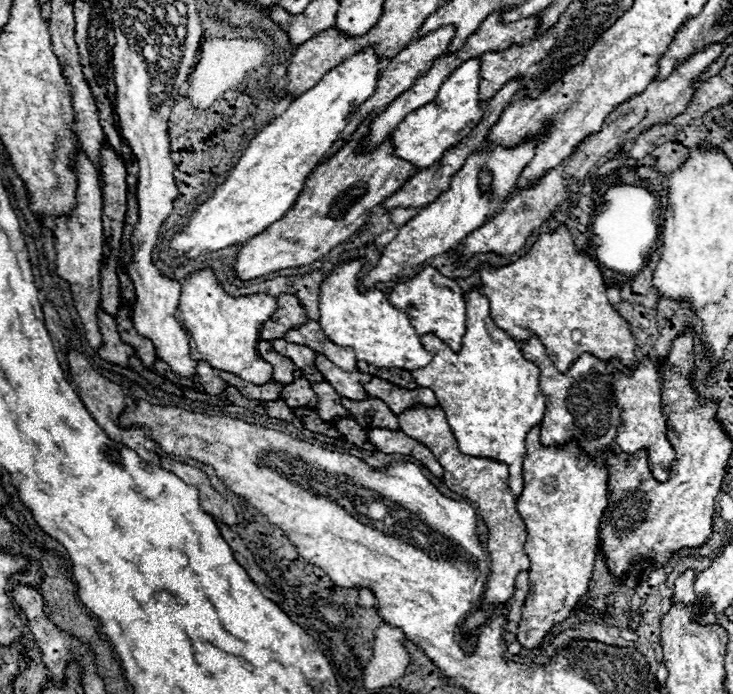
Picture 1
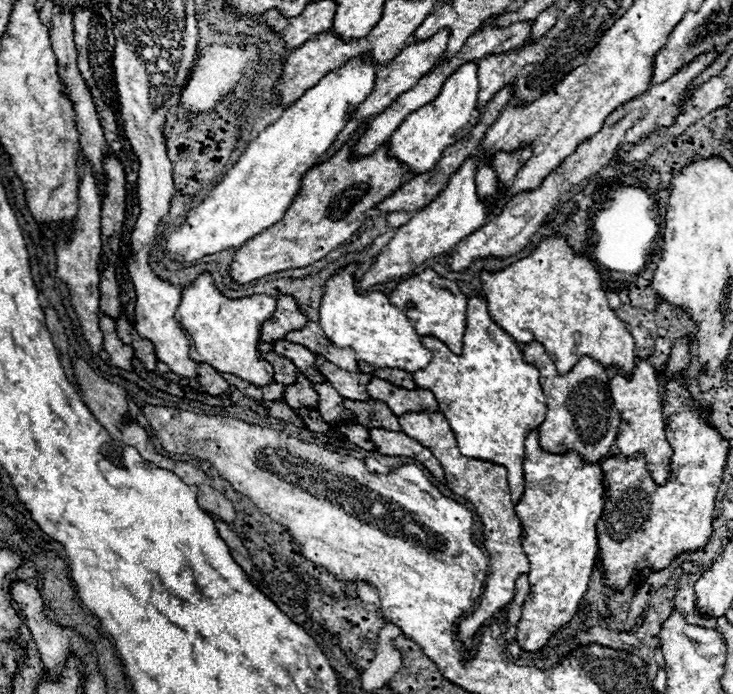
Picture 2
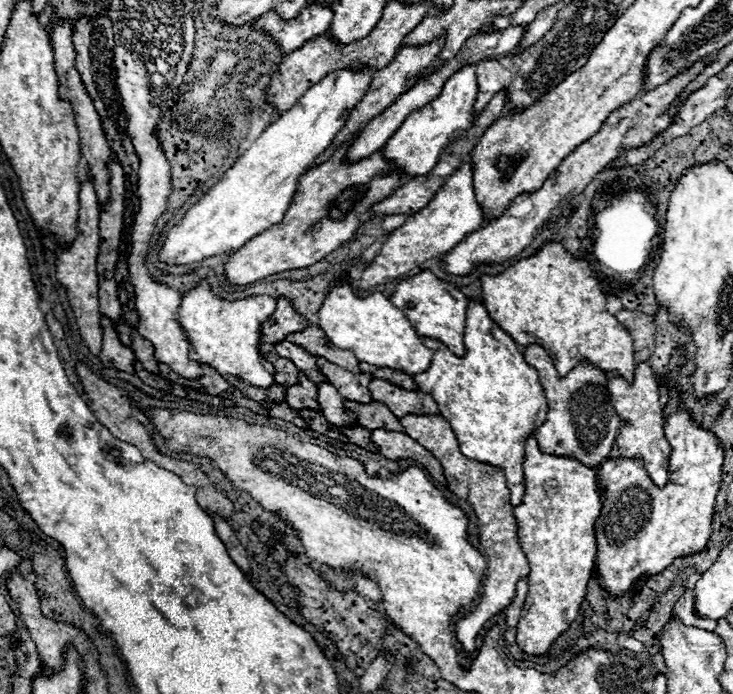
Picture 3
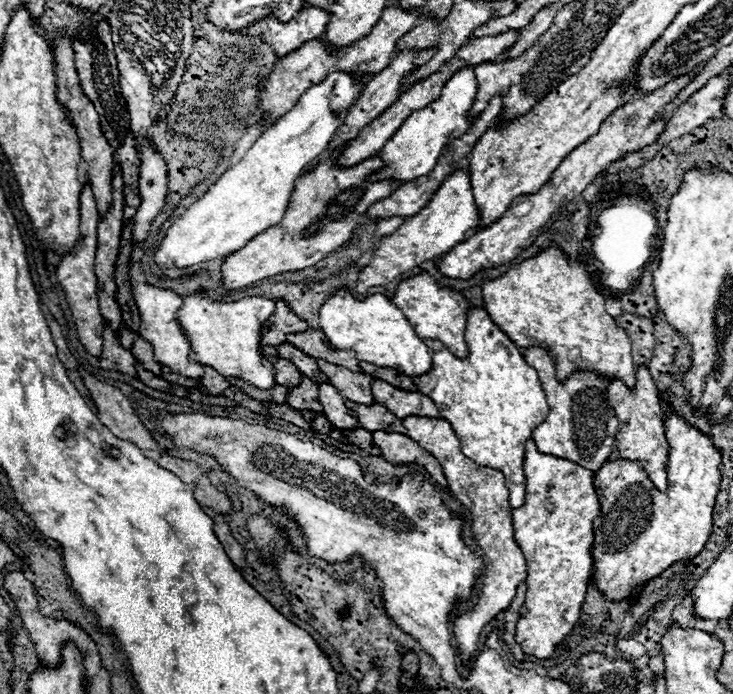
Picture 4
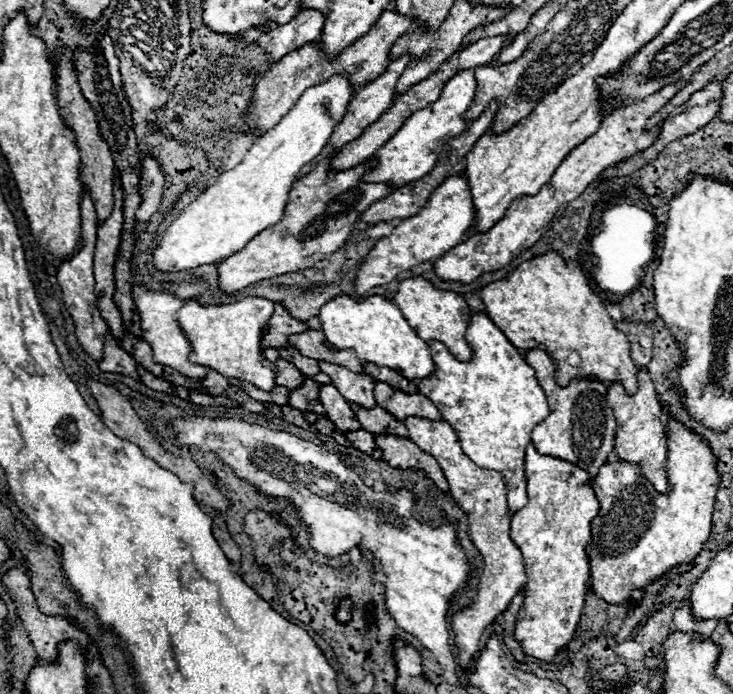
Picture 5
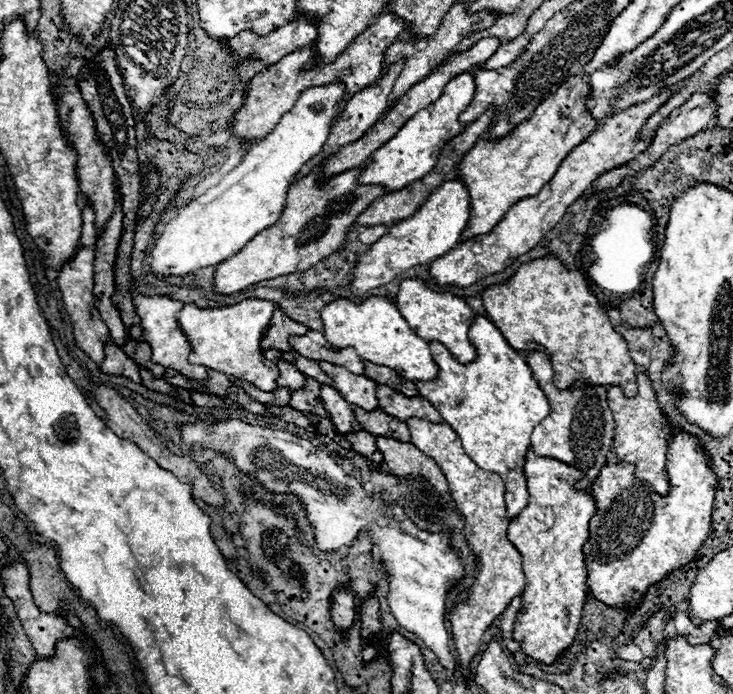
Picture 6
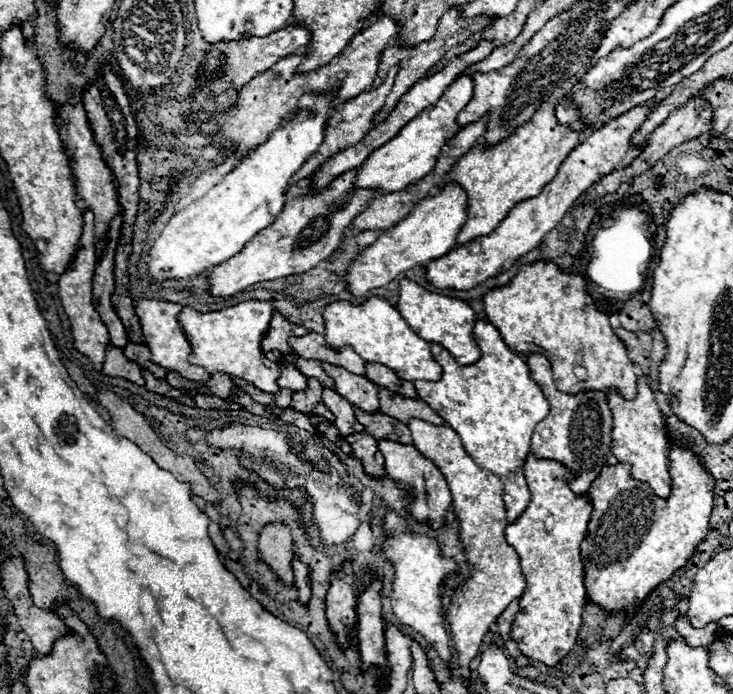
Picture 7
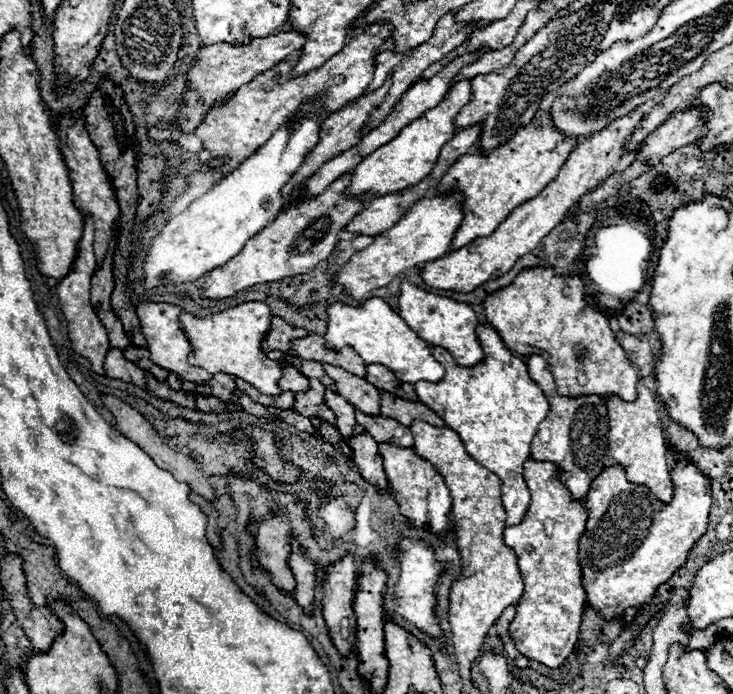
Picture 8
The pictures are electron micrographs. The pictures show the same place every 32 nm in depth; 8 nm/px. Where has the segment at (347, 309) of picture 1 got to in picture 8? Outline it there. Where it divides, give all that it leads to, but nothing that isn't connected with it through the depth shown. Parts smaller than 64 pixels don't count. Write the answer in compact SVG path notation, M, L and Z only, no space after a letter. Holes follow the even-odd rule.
M370 298L360 306L348 306L344 302L334 302L326 310L326 342L330 348L342 348L352 346L358 356L366 364L382 364L402 380L402 382L440 382L444 376L444 368L438 360L434 360L428 342L416 336L414 330L400 318L398 312L394 312L382 298Z

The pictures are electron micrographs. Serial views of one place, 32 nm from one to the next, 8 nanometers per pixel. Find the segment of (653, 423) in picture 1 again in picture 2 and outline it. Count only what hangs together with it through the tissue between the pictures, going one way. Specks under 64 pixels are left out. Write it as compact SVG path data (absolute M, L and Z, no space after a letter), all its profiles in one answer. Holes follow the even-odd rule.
M642 360L634 370L632 370L632 378L624 378L622 374L616 374L610 380L610 392L614 398L614 404L622 416L620 422L620 430L616 436L616 444L620 448L622 454L632 456L636 452L644 452L646 456L646 466L652 474L652 478L658 484L666 484L668 480L668 472L670 472L670 460L672 460L672 446L666 440L664 434L664 426L666 420L662 416L662 402L660 402L660 378L654 370L654 366L648 360Z

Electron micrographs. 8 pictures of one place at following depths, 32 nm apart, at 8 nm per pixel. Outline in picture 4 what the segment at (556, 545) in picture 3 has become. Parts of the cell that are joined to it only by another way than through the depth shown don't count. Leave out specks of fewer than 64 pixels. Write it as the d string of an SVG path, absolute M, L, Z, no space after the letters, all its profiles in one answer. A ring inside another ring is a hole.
M534 440L526 442L524 456L524 476L526 476L526 502L514 510L514 538L524 552L528 562L528 592L524 608L520 610L520 620L516 624L516 642L526 654L538 658L550 658L554 646L572 630L580 616L580 608L586 596L588 582L592 578L592 544L594 530L592 522L600 516L600 502L594 488L594 472L582 468L566 458L550 456L538 452Z

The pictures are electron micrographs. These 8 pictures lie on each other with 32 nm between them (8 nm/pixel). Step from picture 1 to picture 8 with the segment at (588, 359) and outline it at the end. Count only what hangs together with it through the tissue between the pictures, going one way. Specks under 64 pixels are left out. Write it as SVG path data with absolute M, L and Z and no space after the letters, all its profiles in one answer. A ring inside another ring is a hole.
M534 354L528 356L528 372L530 378L542 388L542 392L546 394L548 402L550 402L550 412L548 416L542 420L542 424L538 424L536 428L536 436L532 438L532 458L534 460L546 460L546 462L554 462L562 468L562 482L570 488L572 496L584 498L586 492L590 490L590 482L602 472L604 468L604 460L608 456L608 408L606 402L596 396L580 396L580 398L568 398L568 396L560 396L556 392L556 384L550 372L550 364Z

